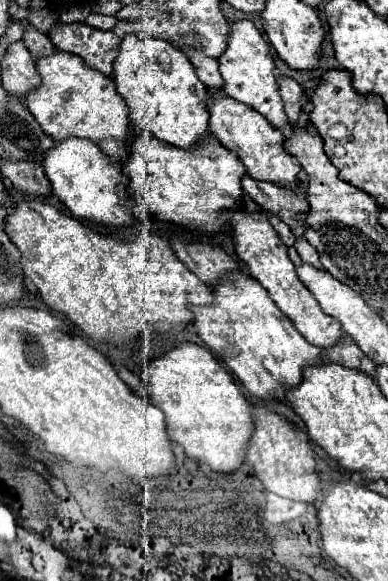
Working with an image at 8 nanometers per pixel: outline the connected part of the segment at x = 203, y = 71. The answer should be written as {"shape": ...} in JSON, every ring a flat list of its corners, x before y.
{"shape":[[186,48,184,54,186,54,186,56,190,58,190,62,194,64,196,74,198,74,198,78,204,82,206,88,222,88,224,80,222,80,222,74,218,72,218,60,208,58,208,56,200,54,198,50,192,50,192,48]]}

